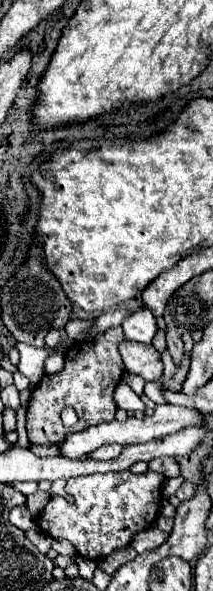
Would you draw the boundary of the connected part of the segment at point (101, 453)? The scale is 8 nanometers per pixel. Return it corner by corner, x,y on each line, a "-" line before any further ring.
118,443
102,445
100,449
92,451
92,453
90,453
90,457
92,457
92,459
102,459
102,461
106,461
106,459
116,459
116,457
120,455
120,451
122,451
122,449
124,449
124,447
122,447
122,445
118,445

